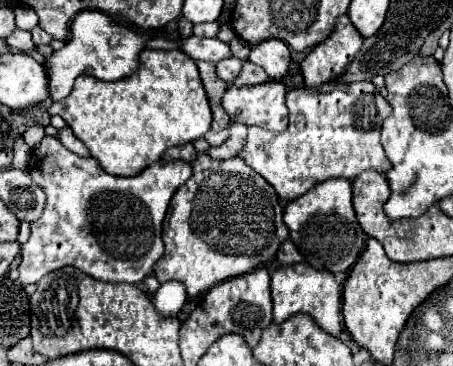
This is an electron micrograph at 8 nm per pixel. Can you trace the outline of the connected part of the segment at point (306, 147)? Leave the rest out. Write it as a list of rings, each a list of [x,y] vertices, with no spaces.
[[[328,82],[320,88],[296,88],[286,94],[290,124],[284,132],[248,128],[240,158],[264,176],[280,198],[294,200],[330,178],[356,178],[364,170],[386,174],[390,160],[380,144],[382,120],[390,114],[386,98],[372,82]]]

